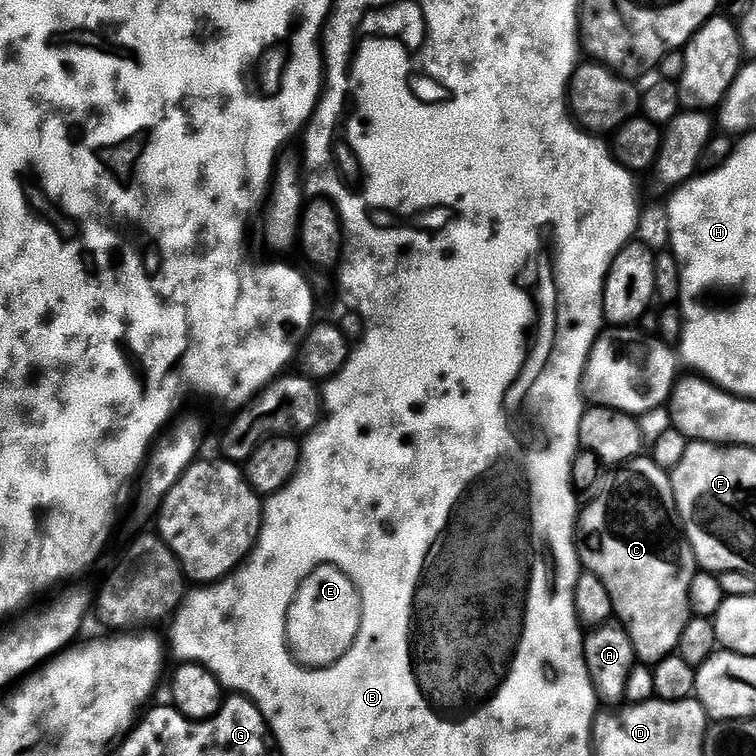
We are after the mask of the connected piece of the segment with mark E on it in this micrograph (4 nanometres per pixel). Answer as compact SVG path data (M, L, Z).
M332 560L312 564L304 572L304 580L300 580L300 588L296 588L296 608L288 608L288 652L296 652L296 656L308 652L304 668L332 668L332 664L340 664L360 641L364 616L356 612L356 604L360 604L360 588L340 564L332 564Z

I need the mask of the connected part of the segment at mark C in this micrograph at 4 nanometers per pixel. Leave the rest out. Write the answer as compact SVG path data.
M651 458L629 460L615 469L616 477L605 492L597 491L588 505L583 505L578 516L578 547L580 563L606 585L615 619L630 634L637 661L654 666L662 658L679 649L682 630L690 619L690 582L698 571L696 555L688 544L688 537L676 512L676 499L671 475L659 468Z

